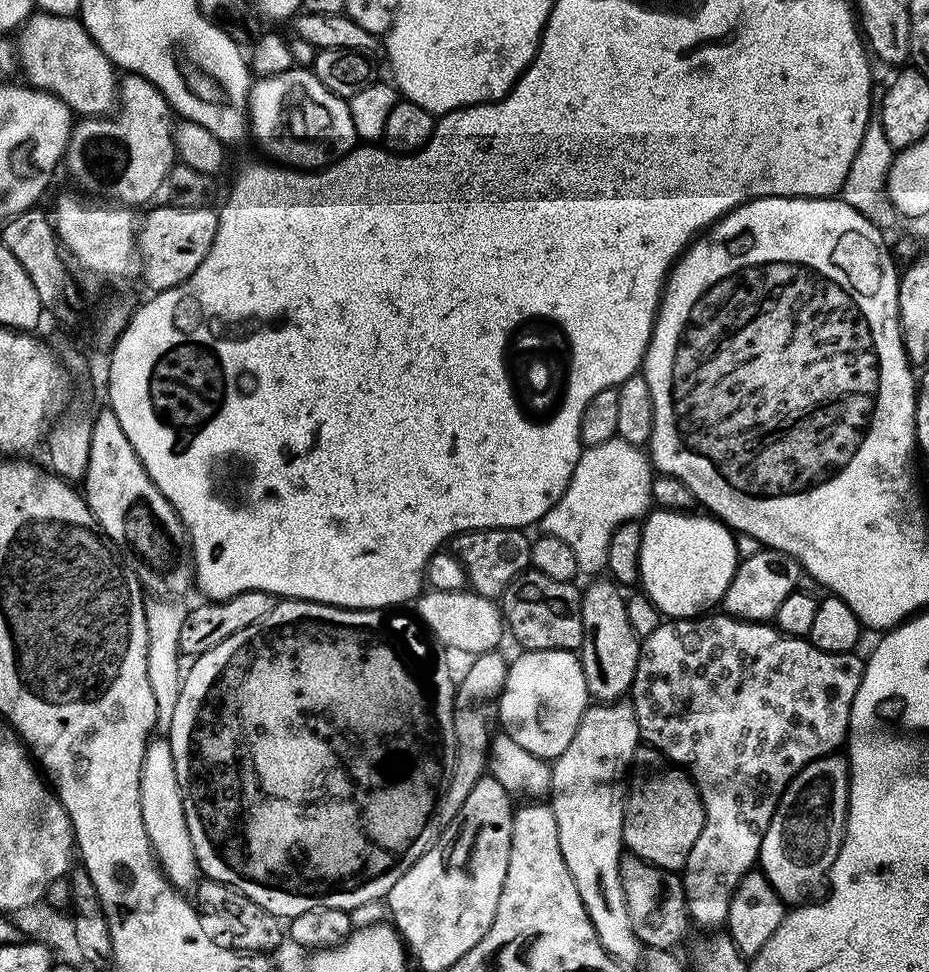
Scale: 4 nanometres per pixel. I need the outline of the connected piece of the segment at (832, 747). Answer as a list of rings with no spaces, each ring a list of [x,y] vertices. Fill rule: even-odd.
[[[704,614],[690,620],[668,618],[660,622],[664,624],[658,625],[648,637],[643,637],[636,667],[636,681],[630,689],[630,703],[636,711],[636,721],[643,743],[655,748],[673,765],[683,768],[700,791],[700,801],[704,804],[704,825],[702,834],[698,834],[698,842],[694,842],[694,850],[690,850],[682,869],[684,893],[688,899],[688,915],[693,921],[713,920],[714,923],[723,925],[728,918],[732,891],[736,889],[741,878],[753,871],[754,865],[760,859],[762,838],[770,826],[770,818],[786,786],[810,762],[814,762],[820,756],[835,753],[839,749],[836,747],[839,744],[841,747],[847,741],[854,694],[860,685],[865,661],[861,657],[859,660],[855,651],[823,652],[815,648],[812,641],[807,638],[786,638],[780,628],[768,622],[746,620],[731,614],[716,615]]]

